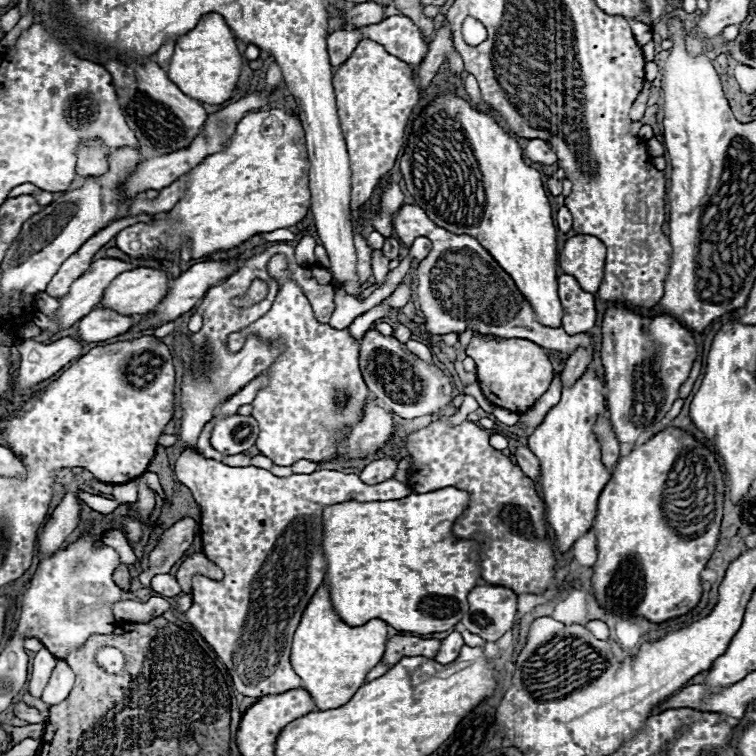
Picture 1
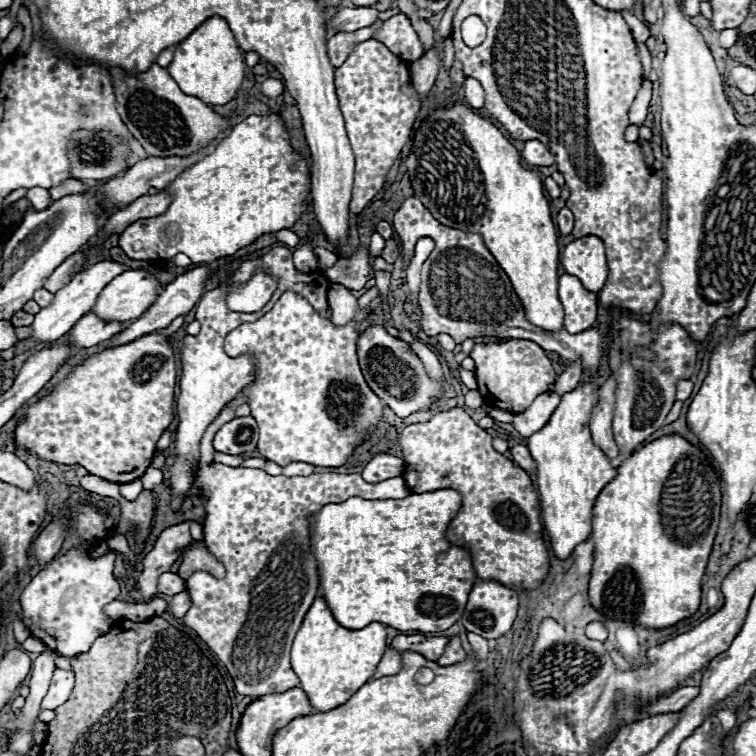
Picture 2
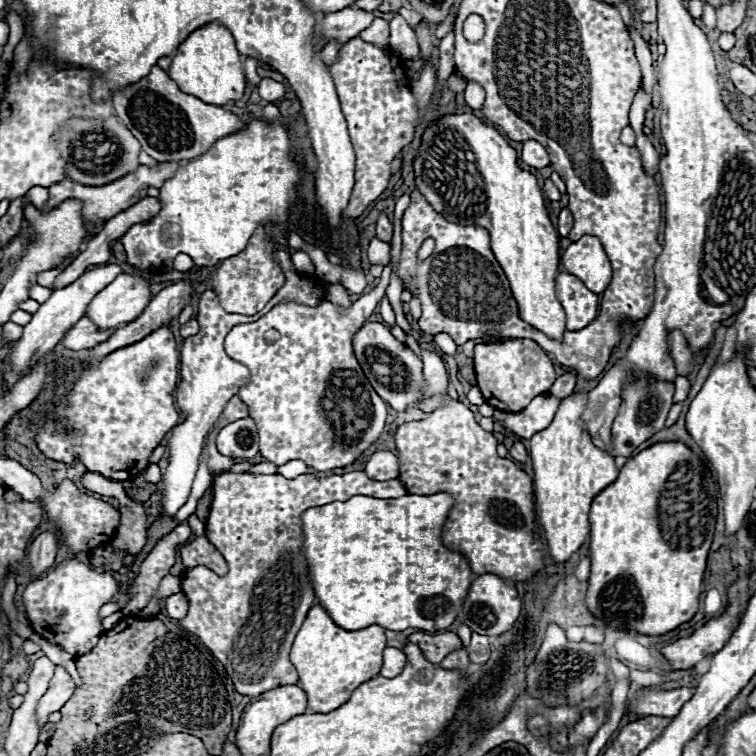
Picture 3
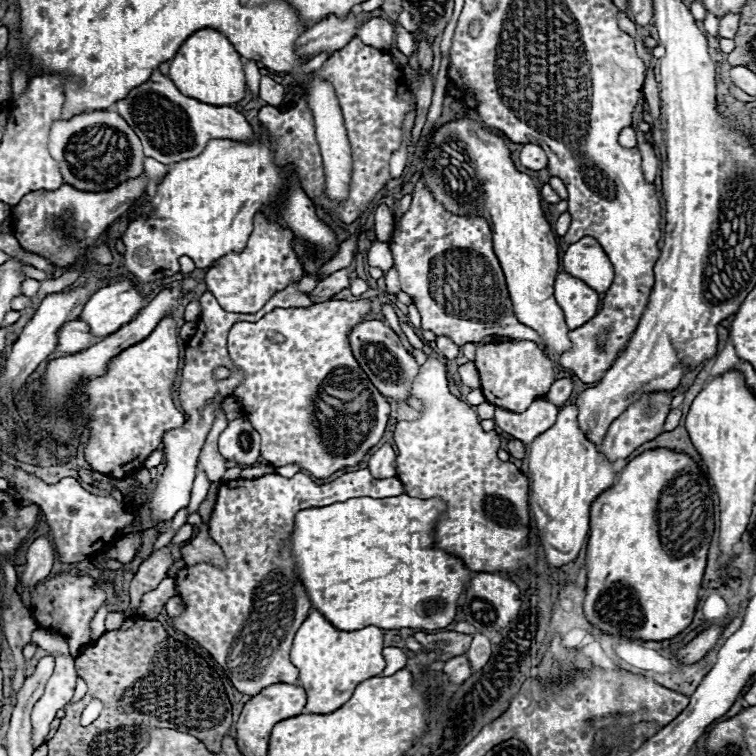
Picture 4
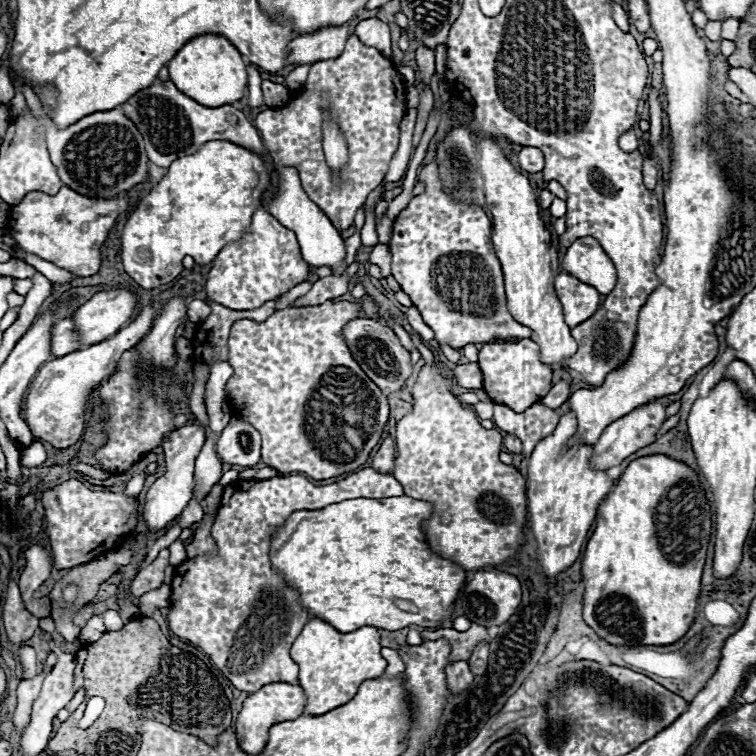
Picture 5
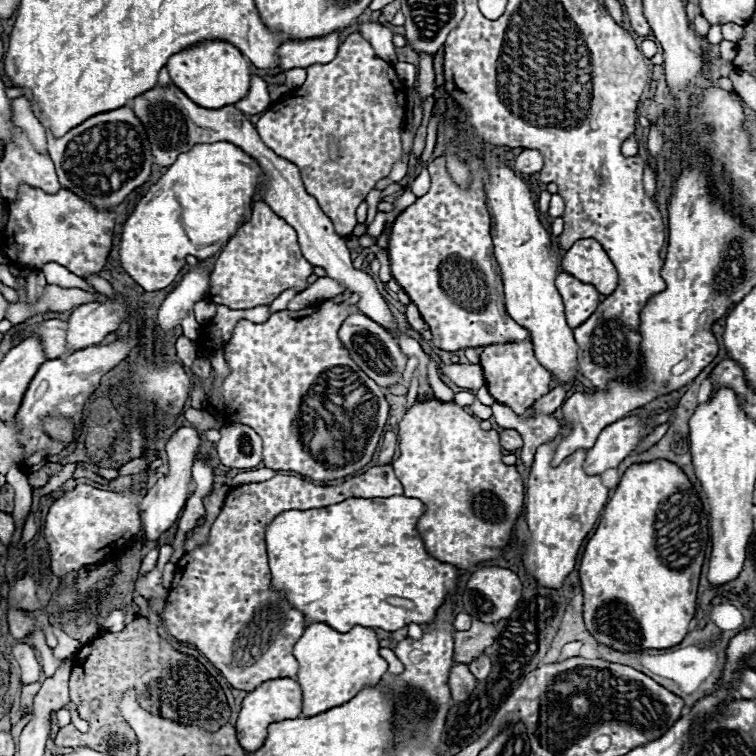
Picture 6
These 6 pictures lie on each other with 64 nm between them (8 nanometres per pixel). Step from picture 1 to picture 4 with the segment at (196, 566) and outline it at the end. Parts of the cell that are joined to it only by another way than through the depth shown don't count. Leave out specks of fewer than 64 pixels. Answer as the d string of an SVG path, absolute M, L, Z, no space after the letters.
M204 524L196 532L196 536L182 548L182 558L188 566L198 564L198 562L208 562L208 564L214 564L214 566L226 566L226 558L224 558L222 550L208 536L208 524Z

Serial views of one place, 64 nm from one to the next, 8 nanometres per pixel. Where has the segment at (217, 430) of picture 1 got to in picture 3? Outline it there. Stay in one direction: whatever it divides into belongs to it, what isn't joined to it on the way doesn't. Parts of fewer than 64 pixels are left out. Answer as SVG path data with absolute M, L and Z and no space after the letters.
M240 418L224 426L216 438L216 446L224 456L252 460L258 454L258 430L254 420Z

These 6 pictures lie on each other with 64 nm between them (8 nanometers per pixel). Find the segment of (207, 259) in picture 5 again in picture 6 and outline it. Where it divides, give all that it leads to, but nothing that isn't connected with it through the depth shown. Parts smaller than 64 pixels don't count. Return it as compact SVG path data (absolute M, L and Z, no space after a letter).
M230 142L194 144L192 150L180 154L176 162L168 166L168 170L160 176L160 180L150 186L150 190L138 200L134 212L124 222L118 246L120 266L144 290L166 288L184 268L184 260L188 254L198 256L200 260L214 256L230 240L230 236L234 236L242 222L250 218L250 204L258 192L260 174L262 172L256 160L246 156Z

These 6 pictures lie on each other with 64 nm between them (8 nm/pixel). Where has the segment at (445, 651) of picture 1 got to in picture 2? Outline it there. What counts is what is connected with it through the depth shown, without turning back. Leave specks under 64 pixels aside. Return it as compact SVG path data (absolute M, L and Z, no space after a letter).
M452 636L452 640L450 640L446 652L440 656L438 664L450 666L450 664L458 664L458 662L464 662L464 660L466 660L466 652L464 652L464 648L460 646L460 638L458 638L458 636Z

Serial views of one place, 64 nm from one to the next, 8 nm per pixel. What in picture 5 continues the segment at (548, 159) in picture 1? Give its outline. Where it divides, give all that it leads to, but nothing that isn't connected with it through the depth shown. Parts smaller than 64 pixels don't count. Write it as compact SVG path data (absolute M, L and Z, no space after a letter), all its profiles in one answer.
M522 148L522 152L518 154L518 164L522 170L526 172L540 172L544 168L544 154L538 148Z

